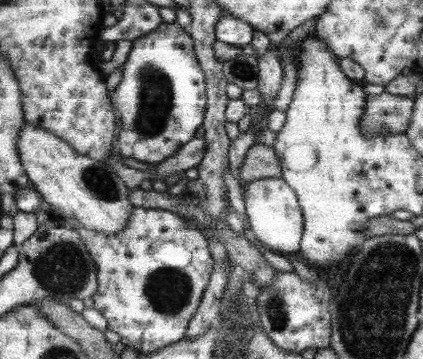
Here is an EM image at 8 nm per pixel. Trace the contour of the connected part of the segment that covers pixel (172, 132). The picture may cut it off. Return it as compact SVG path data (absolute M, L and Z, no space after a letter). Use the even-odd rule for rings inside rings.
M162 21L154 32L132 42L132 49L126 63L122 66L122 71L119 85L109 90L114 110L117 111L117 116L121 120L121 131L117 133L117 148L122 157L134 158L148 166L160 164L188 144L198 132L198 128L205 122L209 103L207 80L195 51L195 40L187 30L183 31L181 25Z

